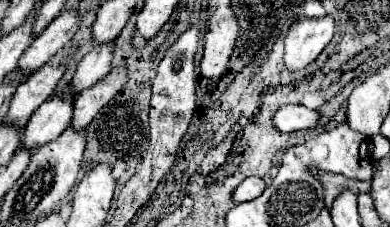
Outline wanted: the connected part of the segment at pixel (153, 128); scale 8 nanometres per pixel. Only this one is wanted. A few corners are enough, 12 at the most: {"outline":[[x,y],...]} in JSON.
{"outline":[[188,27],[152,81],[150,145],[132,177],[154,193],[196,109],[200,29]]}

